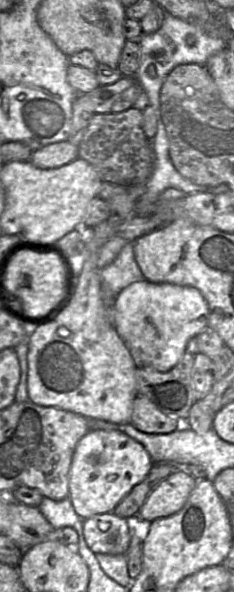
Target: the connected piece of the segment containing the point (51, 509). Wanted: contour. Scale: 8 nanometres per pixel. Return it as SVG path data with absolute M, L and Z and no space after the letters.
M44 497L37 508L54 530L70 527L77 532L78 537L83 537L83 519L75 512L69 498L54 501Z

